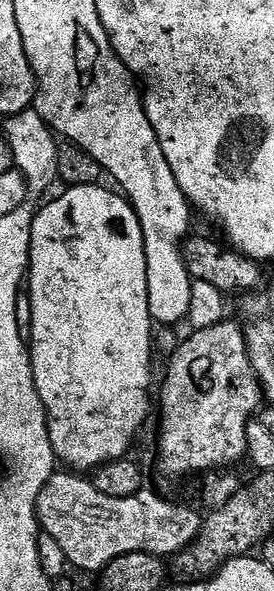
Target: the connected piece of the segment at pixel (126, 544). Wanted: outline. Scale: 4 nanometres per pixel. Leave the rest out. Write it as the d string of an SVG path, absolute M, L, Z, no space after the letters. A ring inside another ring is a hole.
M69 470L54 471L37 499L37 522L41 525L42 533L59 542L59 547L63 549L63 554L74 569L82 568L85 572L97 574L108 564L115 562L115 558L123 558L123 554L136 552L172 558L184 548L188 548L201 533L202 513L197 513L185 504L172 504L171 501L149 492L150 490L131 494L131 498L107 498L107 494L99 494L99 490L95 490L92 479L85 477L84 480L81 476L84 475L74 474Z

